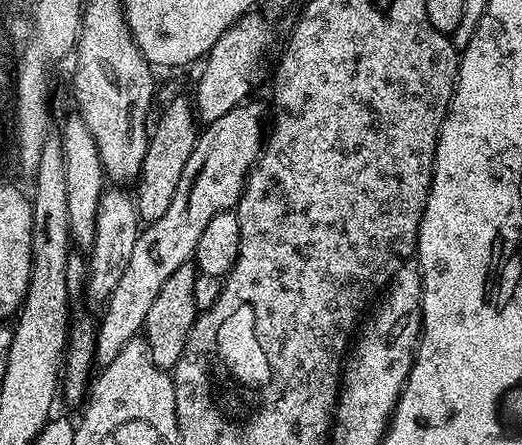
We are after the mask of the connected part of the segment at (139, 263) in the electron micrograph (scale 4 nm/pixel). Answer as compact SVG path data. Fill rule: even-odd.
M175 193L171 199L171 207L157 221L146 224L138 232L137 242L131 259L124 266L124 273L118 281L113 294L104 306L105 318L96 330L96 364L104 367L120 353L120 349L142 330L147 311L151 311L151 303L155 303L155 295L159 295L159 287L167 283L167 278L178 267L190 264L194 260L199 243L199 235L203 235L201 221L193 225L193 229L181 229L182 218L189 209L190 194Z

